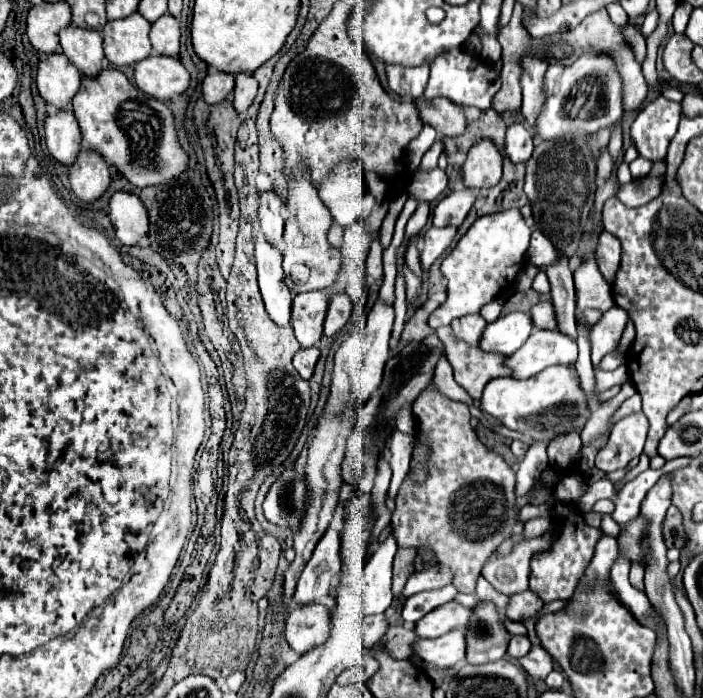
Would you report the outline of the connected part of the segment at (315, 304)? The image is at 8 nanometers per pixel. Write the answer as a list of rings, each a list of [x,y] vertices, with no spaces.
[[[341,269],[337,283],[323,291],[311,291],[311,293],[299,293],[293,299],[293,319],[291,327],[295,331],[297,341],[301,347],[317,347],[323,335],[323,319],[327,311],[327,299],[331,293],[343,291],[347,285],[347,273]]]

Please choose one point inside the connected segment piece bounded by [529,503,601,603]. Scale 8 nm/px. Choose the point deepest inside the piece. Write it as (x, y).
(555, 573)

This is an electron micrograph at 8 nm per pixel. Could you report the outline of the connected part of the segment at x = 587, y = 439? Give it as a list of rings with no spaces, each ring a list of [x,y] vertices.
[[[627,381],[617,397],[603,402],[602,406],[599,406],[596,411],[592,411],[583,431],[581,431],[583,445],[590,443],[595,437],[599,437],[603,433],[607,433],[609,436],[612,427],[610,424],[611,414],[615,413],[621,403],[625,399],[629,399],[633,393],[635,393],[635,387],[633,387],[631,381]]]

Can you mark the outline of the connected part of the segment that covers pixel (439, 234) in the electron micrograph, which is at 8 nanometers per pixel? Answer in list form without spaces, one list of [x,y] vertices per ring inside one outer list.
[[[449,225],[449,227],[429,227],[423,235],[423,241],[425,241],[425,247],[421,251],[421,265],[423,269],[429,269],[433,265],[433,261],[443,255],[443,251],[451,245],[453,237],[457,233],[457,227]]]

